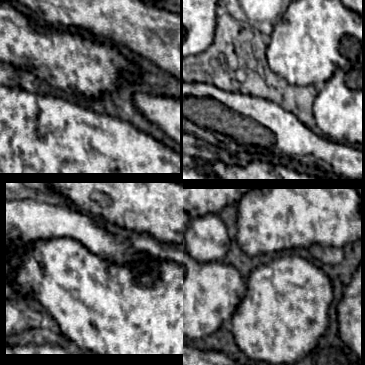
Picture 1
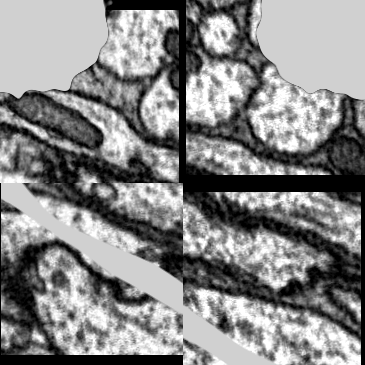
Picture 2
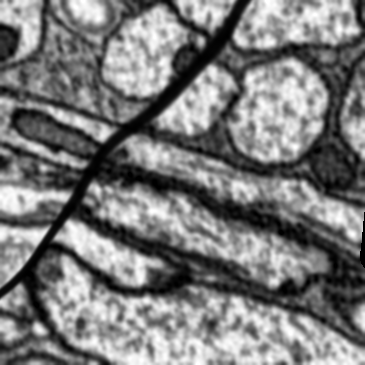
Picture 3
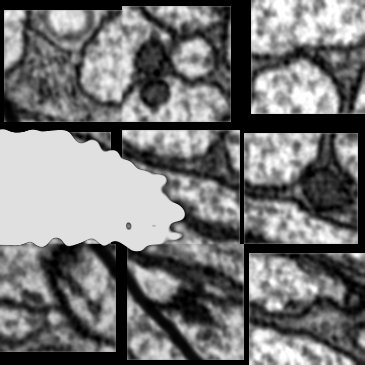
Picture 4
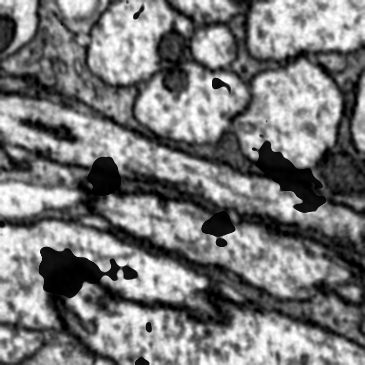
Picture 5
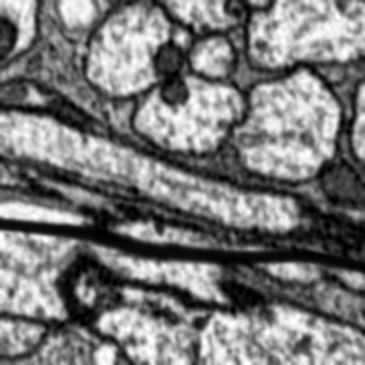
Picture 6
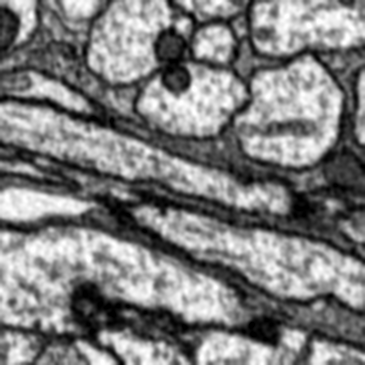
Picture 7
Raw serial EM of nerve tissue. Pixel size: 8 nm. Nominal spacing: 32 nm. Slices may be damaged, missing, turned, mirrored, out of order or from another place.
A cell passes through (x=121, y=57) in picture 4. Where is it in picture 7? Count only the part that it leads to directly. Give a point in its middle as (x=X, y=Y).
(x=123, y=49)

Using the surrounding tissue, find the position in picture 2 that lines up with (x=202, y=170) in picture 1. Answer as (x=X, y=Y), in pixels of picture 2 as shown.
(x=28, y=169)

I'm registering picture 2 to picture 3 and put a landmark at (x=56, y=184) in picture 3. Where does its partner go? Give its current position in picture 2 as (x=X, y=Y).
(x=50, y=172)

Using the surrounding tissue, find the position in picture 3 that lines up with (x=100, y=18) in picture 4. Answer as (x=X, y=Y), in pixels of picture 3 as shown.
(x=120, y=14)

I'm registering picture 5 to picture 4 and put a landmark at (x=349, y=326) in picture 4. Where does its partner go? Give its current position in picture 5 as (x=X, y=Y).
(x=352, y=312)

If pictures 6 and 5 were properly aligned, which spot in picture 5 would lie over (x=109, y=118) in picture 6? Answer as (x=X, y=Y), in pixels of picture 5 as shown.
(x=111, y=105)

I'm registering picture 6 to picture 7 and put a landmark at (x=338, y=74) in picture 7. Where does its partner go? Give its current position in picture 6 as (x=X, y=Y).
(x=336, y=86)

